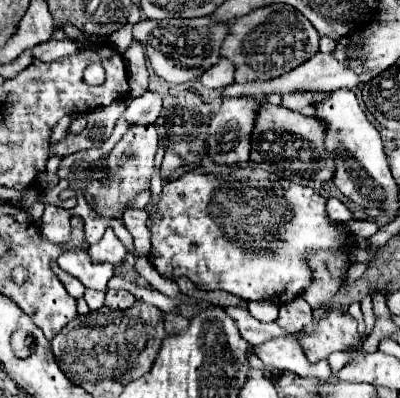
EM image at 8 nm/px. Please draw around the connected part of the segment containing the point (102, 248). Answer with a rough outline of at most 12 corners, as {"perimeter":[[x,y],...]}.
{"perimeter":[[108,228],[90,246],[94,262],[118,266],[126,256],[120,238]]}

